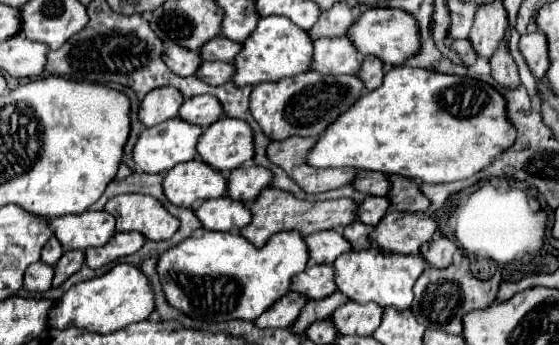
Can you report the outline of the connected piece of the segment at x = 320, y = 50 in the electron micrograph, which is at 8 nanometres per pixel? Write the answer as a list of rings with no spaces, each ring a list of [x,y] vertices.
[[[319,38],[313,42],[313,60],[311,70],[325,74],[325,76],[337,76],[337,74],[357,74],[361,60],[355,46],[351,46],[349,38]]]

